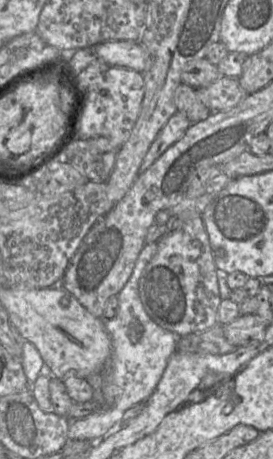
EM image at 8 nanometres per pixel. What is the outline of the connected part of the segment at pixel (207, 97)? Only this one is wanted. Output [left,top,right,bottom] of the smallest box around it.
[198,76,248,112]

